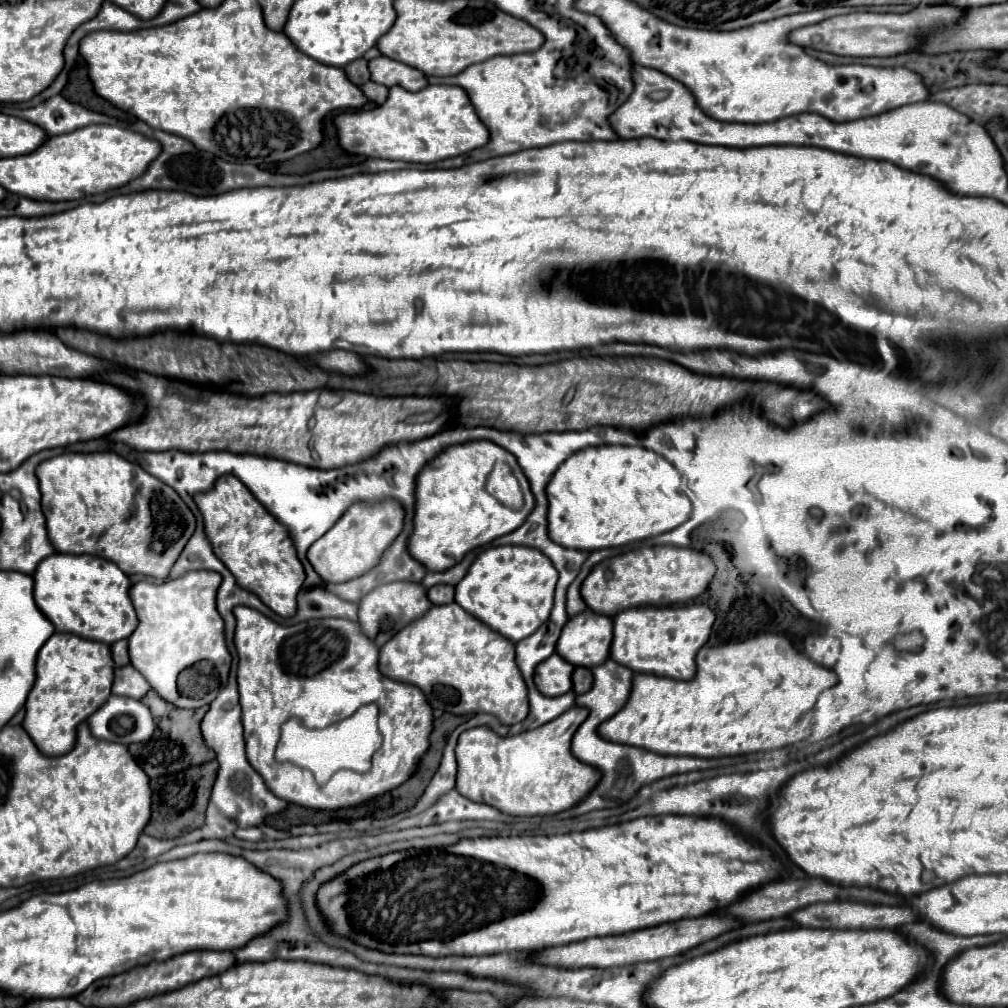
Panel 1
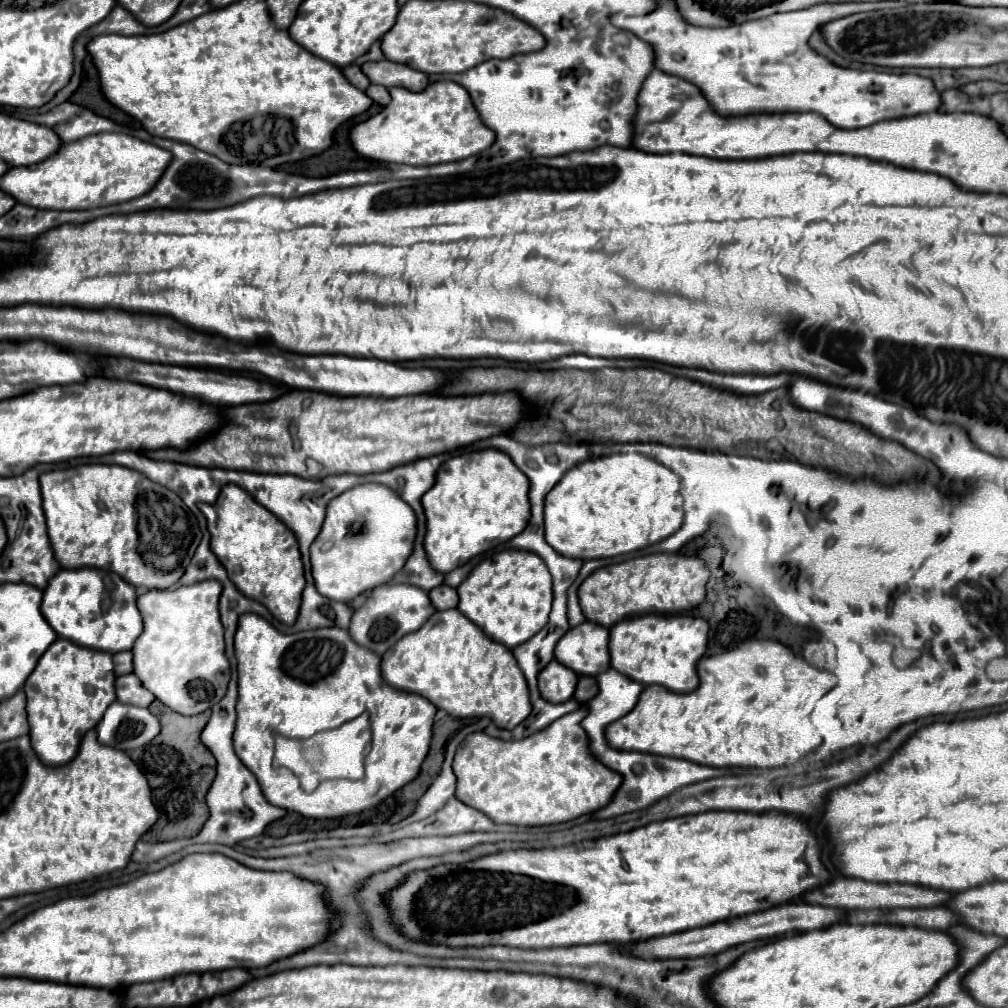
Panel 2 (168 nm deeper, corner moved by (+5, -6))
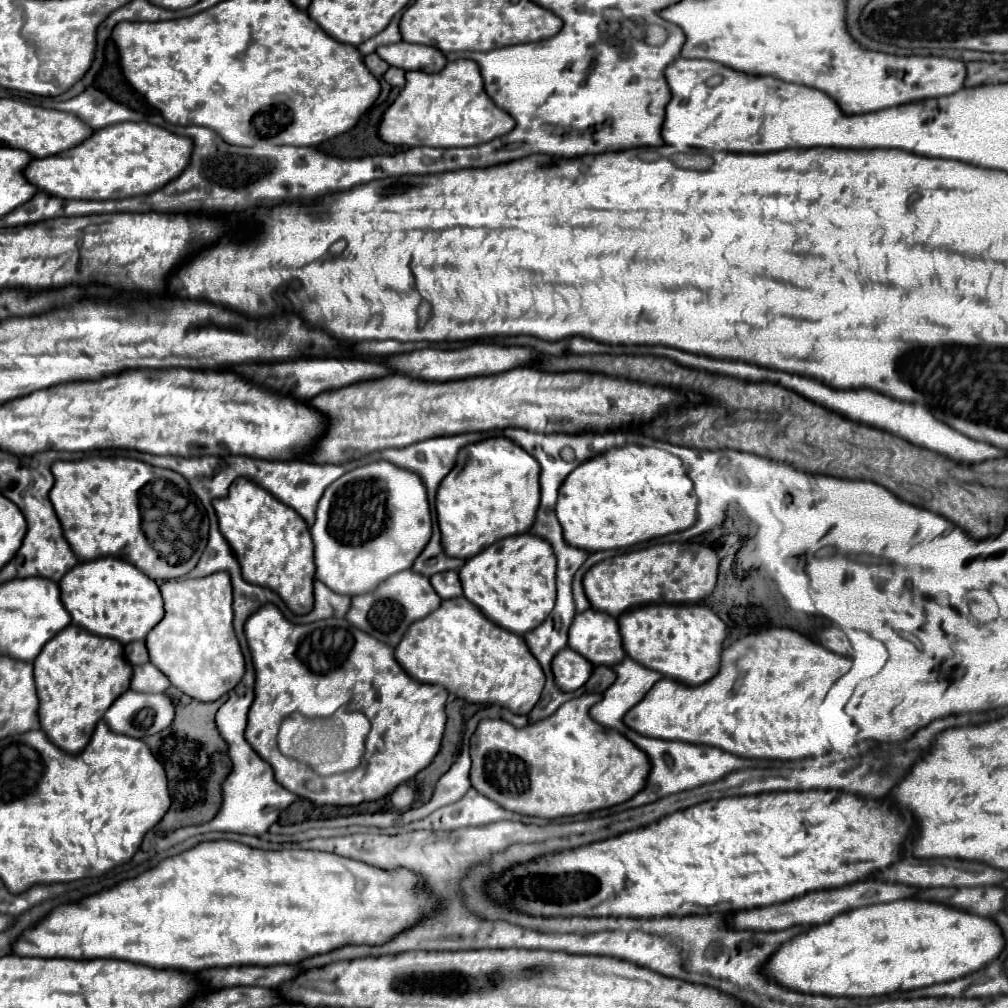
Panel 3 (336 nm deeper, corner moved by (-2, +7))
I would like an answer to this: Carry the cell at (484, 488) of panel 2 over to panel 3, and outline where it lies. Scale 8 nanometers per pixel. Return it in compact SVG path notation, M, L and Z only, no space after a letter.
M503 436L469 444L459 452L455 468L449 472L447 478L443 478L437 490L437 518L443 548L447 556L471 558L501 538L527 532L535 522L537 508L539 508L539 462L531 454L527 454L521 446Z

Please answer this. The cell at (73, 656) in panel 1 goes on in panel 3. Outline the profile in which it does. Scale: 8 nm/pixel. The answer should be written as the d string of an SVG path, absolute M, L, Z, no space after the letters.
M69 624L45 644L33 664L43 732L61 750L79 754L89 744L93 728L107 708L131 686L133 668L123 660L123 644Z

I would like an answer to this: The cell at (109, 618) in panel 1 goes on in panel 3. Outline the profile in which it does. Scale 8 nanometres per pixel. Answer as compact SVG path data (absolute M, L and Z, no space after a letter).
M113 556L79 562L63 576L59 586L63 604L73 618L73 624L97 636L115 638L121 644L145 640L165 614L157 582L147 578L133 564Z

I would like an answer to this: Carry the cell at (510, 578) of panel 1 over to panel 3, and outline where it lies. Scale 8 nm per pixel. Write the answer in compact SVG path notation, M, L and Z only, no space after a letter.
M535 534L507 536L491 544L465 562L459 578L469 602L495 624L521 636L537 628L555 604L555 554L547 540Z

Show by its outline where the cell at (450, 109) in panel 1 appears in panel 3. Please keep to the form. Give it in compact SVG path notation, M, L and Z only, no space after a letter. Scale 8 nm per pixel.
M473 60L449 62L441 72L407 72L407 84L387 108L379 124L379 136L403 146L477 146L515 128L515 120L487 96L479 66Z

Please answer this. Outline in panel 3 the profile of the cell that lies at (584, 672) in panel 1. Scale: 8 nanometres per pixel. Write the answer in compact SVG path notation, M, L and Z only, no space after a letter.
M595 666L591 678L585 684L585 690L603 694L615 682L615 678L617 678L617 674L615 674L613 668L609 668L609 666Z

